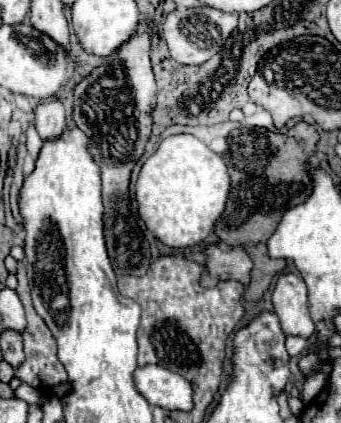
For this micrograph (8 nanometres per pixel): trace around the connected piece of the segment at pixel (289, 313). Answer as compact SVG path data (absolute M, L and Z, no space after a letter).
M282 274L272 292L274 312L280 318L286 336L310 338L316 326L308 312L308 290L298 274Z

